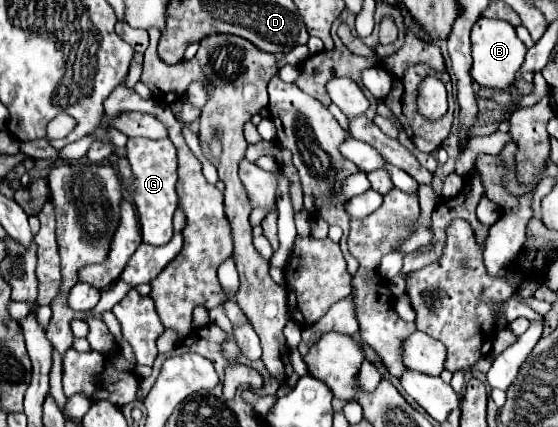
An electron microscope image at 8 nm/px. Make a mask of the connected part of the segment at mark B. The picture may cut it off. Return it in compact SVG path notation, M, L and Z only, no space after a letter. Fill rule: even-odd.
M481 17L471 29L471 45L473 45L473 59L475 59L475 63L471 67L473 81L487 89L507 91L513 85L517 71L523 65L523 59L527 53L525 45L521 43L521 39L515 33L515 27L501 19Z

